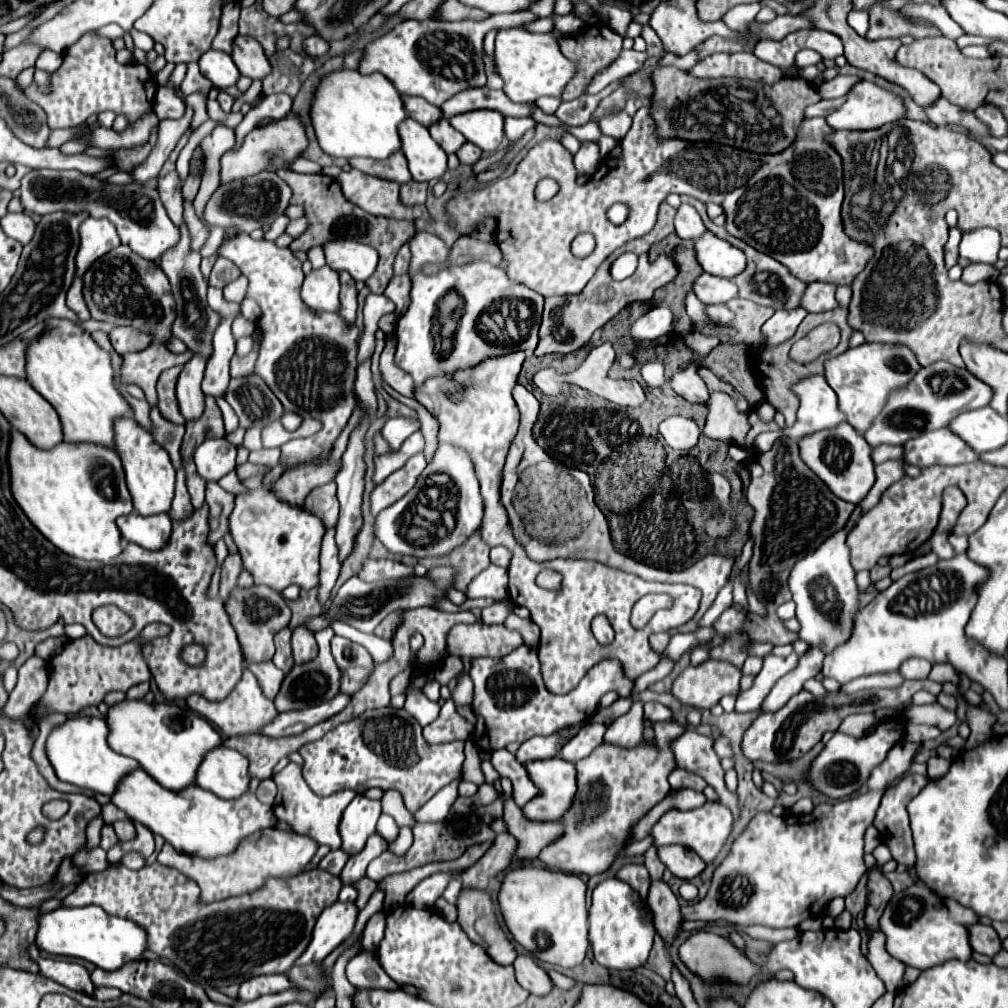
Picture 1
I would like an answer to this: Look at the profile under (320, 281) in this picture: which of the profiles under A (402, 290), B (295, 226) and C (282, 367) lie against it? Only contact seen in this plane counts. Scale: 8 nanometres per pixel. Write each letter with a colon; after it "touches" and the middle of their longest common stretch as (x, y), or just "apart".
A: apart
B: apart
C: touches (301, 297)

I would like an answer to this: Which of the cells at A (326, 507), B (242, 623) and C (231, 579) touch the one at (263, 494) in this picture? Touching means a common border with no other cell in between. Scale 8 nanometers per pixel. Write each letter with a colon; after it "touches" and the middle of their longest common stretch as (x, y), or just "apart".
A: touches (315, 516)
B: touches (268, 587)
C: touches (240, 558)

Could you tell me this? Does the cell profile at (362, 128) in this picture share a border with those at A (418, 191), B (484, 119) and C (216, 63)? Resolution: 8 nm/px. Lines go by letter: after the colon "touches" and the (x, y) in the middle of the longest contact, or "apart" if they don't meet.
A: apart
B: apart
C: apart

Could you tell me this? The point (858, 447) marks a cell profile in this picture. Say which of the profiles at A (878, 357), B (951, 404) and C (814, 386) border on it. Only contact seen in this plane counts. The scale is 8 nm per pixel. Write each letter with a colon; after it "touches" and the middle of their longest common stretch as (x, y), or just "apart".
A: touches (855, 428)
B: touches (867, 442)
C: touches (822, 430)

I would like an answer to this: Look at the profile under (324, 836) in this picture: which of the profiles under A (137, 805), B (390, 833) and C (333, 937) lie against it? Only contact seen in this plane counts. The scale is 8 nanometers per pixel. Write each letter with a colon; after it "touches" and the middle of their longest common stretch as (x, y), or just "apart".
A: touches (274, 814)
B: apart
C: apart

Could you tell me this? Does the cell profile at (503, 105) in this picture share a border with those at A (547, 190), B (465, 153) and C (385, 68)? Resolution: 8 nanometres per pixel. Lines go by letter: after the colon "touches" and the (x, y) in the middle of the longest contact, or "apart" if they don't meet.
A: apart
B: apart
C: touches (462, 93)

